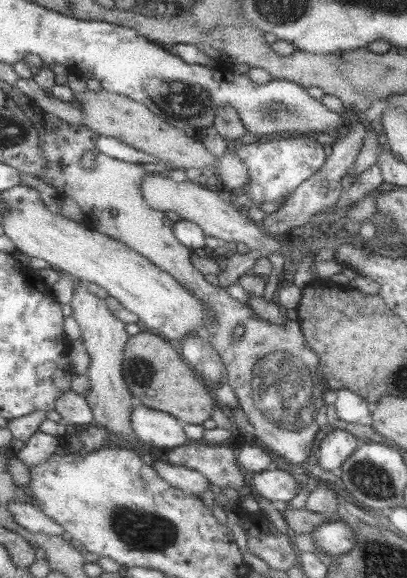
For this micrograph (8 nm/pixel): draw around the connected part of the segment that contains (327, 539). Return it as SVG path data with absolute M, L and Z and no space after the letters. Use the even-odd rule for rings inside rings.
M326 522L313 536L317 548L331 556L349 555L357 547L357 534L347 522Z

